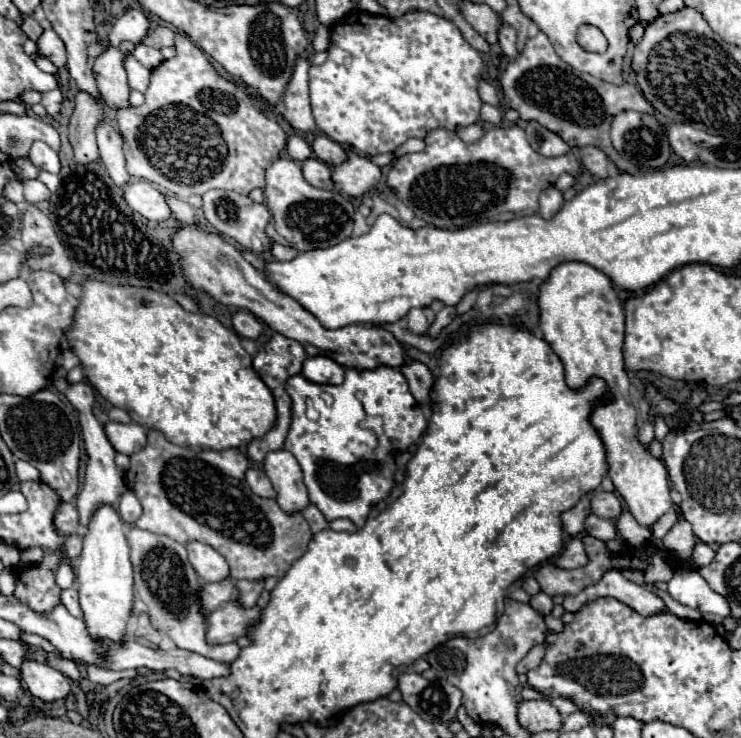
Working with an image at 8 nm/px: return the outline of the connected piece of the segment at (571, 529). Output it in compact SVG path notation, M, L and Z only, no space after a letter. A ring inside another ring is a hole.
M585 495L585 497L581 497L581 501L579 501L575 507L571 507L569 511L565 511L565 513L561 515L563 531L567 531L569 535L581 533L581 531L583 531L583 521L585 521L585 517L587 517L589 513L591 513L591 509L589 509L589 497Z

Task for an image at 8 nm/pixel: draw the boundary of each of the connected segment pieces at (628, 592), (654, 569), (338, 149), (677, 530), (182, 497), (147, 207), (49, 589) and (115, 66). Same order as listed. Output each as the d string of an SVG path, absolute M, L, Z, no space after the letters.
M617 569L607 571L599 583L585 587L579 595L565 597L563 607L567 611L575 613L575 611L583 609L587 603L591 603L599 597L605 597L605 595L623 601L625 605L629 605L631 609L635 609L639 615L645 615L645 617L667 611L667 607L659 595L645 589L643 585L637 585L637 583L625 579L623 573Z
M653 555L649 569L645 569L645 583L647 585L655 585L657 581L669 581L673 577L675 569L671 569L671 565L661 557L661 555Z
M317 135L311 147L313 147L315 155L317 155L321 161L325 161L327 165L331 165L331 167L347 161L347 151L345 151L345 147L341 147L341 145L335 143L333 139L329 139L327 135Z
M679 519L669 533L663 537L663 545L671 551L675 551L681 559L689 559L693 545L695 545L695 535L691 531L691 525L685 519Z
M149 431L145 449L131 455L131 467L127 471L127 485L143 505L143 513L135 521L135 525L139 529L167 535L177 543L201 541L211 545L227 559L233 579L251 581L259 581L265 577L281 579L291 567L291 563L307 551L307 545L313 539L313 535L301 513L287 515L279 509L275 499L263 499L255 493L247 493L251 491L249 485L245 483L245 471L249 469L249 465L251 465L249 459L239 449L197 453L191 451L189 447L169 443L161 431Z
M133 181L127 187L123 187L125 191L125 201L127 205L143 215L149 221L165 221L171 217L171 211L163 199L163 193L153 187L147 181Z
M45 553L41 565L27 569L13 569L17 577L15 597L25 601L39 613L49 613L59 603L59 587L55 583L55 571L61 563L61 553Z
M123 43L119 49L107 49L95 59L93 65L101 97L109 107L115 109L127 107L127 99L131 93L123 67L123 59L127 53L131 53L131 49L133 43Z

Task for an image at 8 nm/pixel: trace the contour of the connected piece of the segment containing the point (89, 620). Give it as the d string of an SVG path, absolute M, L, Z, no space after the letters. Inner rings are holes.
M99 507L87 527L83 539L83 553L77 567L79 603L83 609L83 621L93 639L111 643L125 643L127 623L133 613L133 567L129 561L129 545L125 539L125 523L113 511L113 507Z

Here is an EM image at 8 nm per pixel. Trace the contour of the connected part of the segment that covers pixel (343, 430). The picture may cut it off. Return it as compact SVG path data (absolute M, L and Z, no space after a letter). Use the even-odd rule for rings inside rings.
M379 367L375 371L346 368L341 385L319 385L307 381L303 375L293 375L287 381L287 393L293 405L285 449L295 455L303 469L311 503L319 507L327 521L345 517L351 519L357 527L363 527L371 509L395 487L397 455L408 449L411 443L417 443L428 426L423 409L409 393L409 385L403 373L391 367ZM323 393L331 397L331 403L325 401ZM307 397L319 411L317 421L305 417ZM355 399L359 405L363 405L365 417L383 419L383 437L371 429L363 429L359 421L355 421Z

